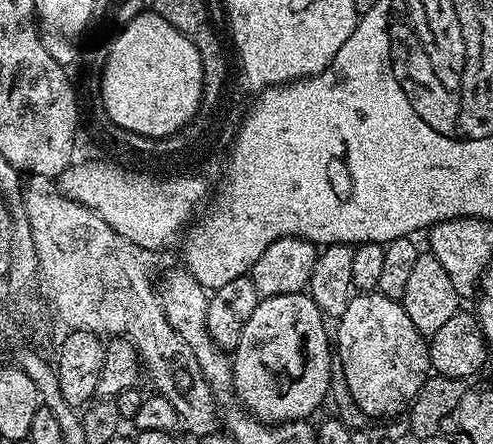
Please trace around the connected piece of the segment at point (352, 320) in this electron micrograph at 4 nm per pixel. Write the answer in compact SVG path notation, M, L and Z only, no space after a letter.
M357 292L350 297L347 312L343 312L343 316L336 319L335 326L335 354L336 357L337 354L341 357L339 365L346 374L347 388L350 389L355 404L369 420L404 415L431 376L426 335L418 332L415 324L411 324L411 316L407 316L404 306L398 299L388 298L379 292Z

